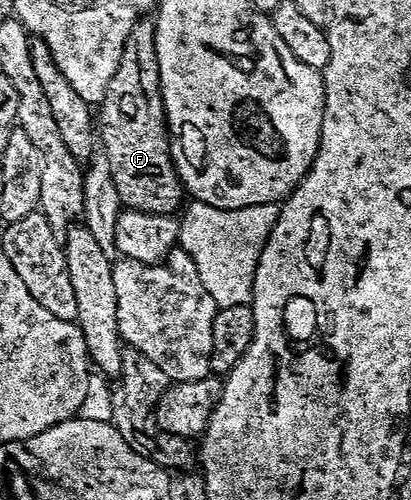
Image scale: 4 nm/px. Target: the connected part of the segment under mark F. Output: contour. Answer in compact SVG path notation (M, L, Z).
M139 19L138 25L130 31L124 42L124 50L120 54L120 66L112 76L106 97L102 99L96 112L96 128L100 133L101 151L106 151L103 152L104 159L110 163L112 178L116 182L116 194L120 194L123 205L136 212L177 213L178 203L180 203L179 208L183 203L184 189L170 156L172 137L166 123L166 111L162 101L160 70L154 45L154 25L149 19Z

